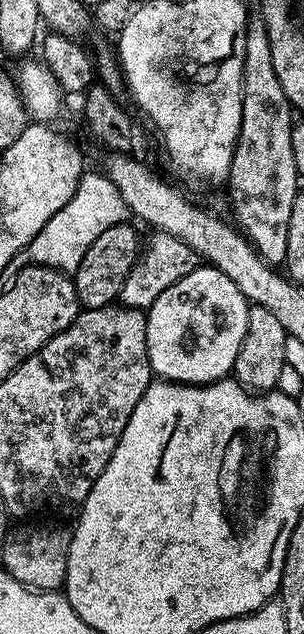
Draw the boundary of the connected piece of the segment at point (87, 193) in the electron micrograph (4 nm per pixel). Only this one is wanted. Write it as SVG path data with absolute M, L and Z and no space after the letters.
M103 172L97 174L82 173L79 184L75 188L75 196L43 224L43 228L25 245L19 255L21 266L53 266L56 270L72 272L79 268L83 256L87 256L87 248L95 244L95 239L103 236L107 228L122 225L130 217L123 196L119 196L119 188L111 184L111 180Z

